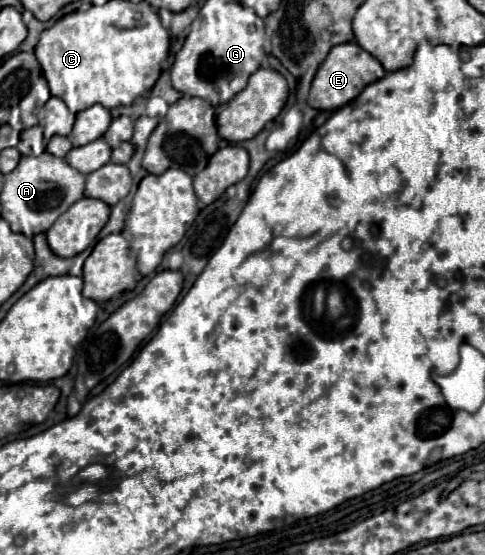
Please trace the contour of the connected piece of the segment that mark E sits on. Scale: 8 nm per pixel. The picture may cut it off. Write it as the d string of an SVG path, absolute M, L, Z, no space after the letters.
M350 41L344 45L334 45L312 81L308 105L314 109L324 109L324 111L340 109L366 87L366 77L368 77L368 83L374 83L374 81L382 79L384 75L386 75L386 71L380 65L380 61L376 61L368 51L360 49L360 45L356 41Z

